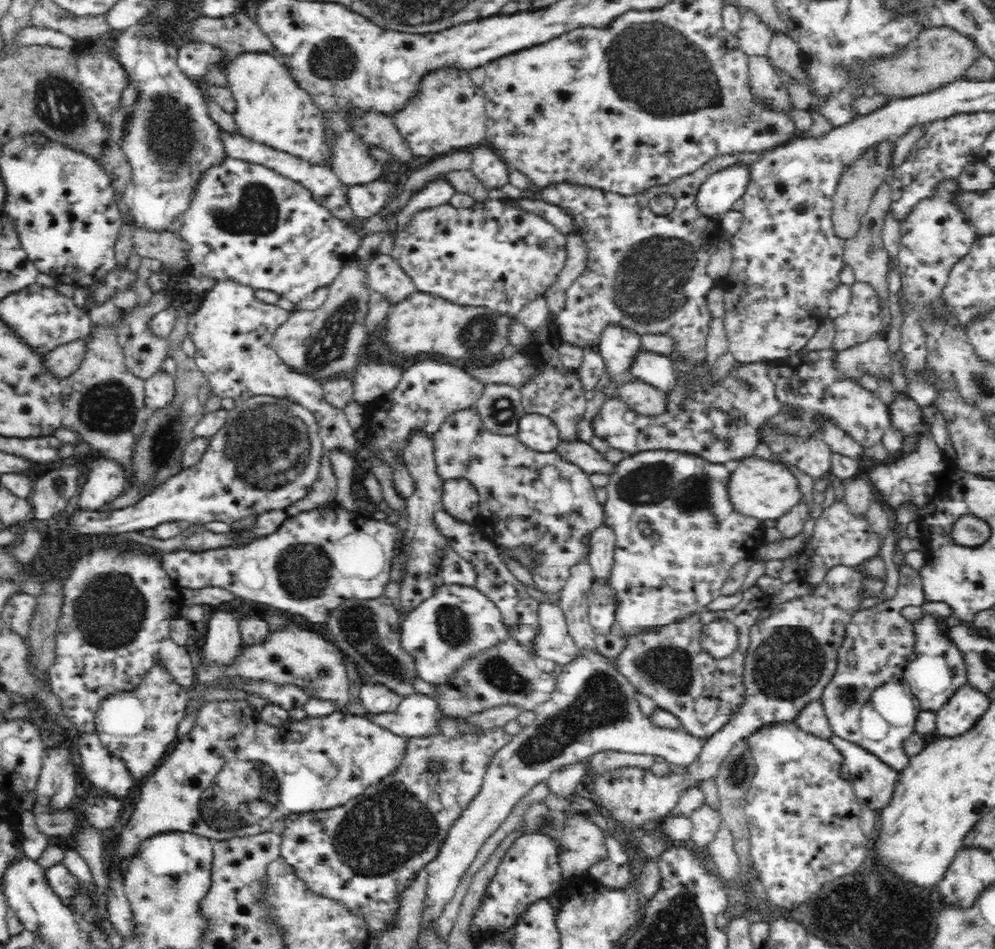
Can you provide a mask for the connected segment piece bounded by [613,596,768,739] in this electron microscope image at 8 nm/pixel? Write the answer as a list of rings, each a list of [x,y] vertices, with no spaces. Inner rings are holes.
[[[750,596],[731,610],[703,610],[673,623],[648,628],[632,636],[622,635],[622,652],[613,665],[635,686],[639,694],[651,698],[658,708],[671,712],[682,723],[682,730],[705,739],[729,720],[743,701],[742,671],[750,646],[750,626],[766,608],[767,597]],[[728,618],[738,628],[739,650],[732,656],[715,659],[700,647],[702,623]]]

